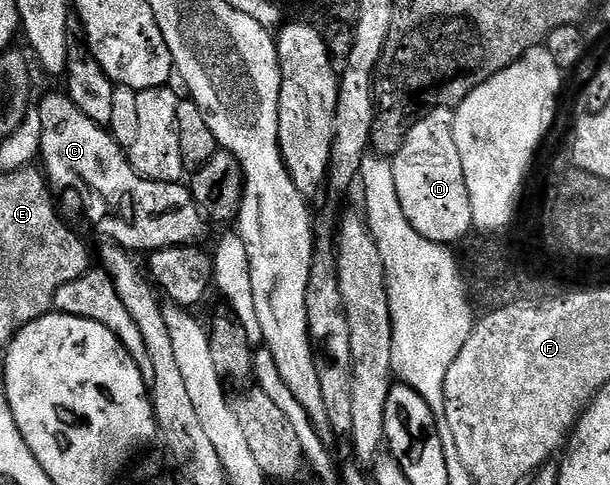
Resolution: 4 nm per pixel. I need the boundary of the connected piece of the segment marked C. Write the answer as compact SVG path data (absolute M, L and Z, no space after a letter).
M66 93L49 94L37 105L41 119L39 156L46 181L57 192L75 190L80 196L82 215L106 241L130 252L154 252L169 247L197 246L203 242L207 220L195 204L192 191L184 183L151 181L135 172L124 147L104 127L83 116Z

